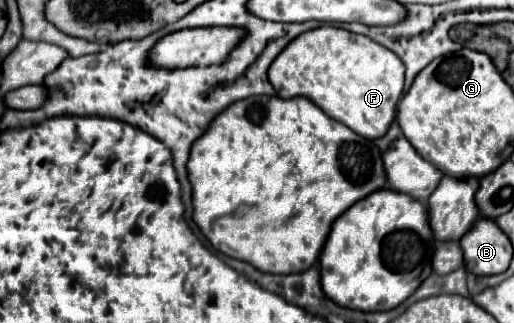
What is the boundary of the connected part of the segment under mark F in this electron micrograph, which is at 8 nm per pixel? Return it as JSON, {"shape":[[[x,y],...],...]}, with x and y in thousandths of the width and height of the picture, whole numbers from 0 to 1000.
{"shape":[[[619,84],[580,108],[529,189],[521,245],[549,307],[599,300],[638,362],[669,381],[712,430],[735,430],[770,362],[770,319],[786,269],[786,195],[747,139],[654,84]]]}

